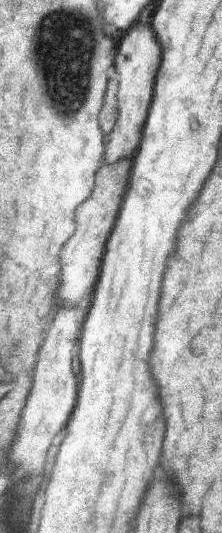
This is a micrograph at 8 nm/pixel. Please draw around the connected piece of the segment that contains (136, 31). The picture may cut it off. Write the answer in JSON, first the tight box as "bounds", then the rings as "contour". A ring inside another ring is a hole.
{"bounds":[103,20,162,164],"contour":[[[142,20],[126,31],[126,36],[119,41],[120,45],[114,54],[113,64],[116,67],[119,87],[117,88],[118,116],[105,143],[103,162],[114,164],[117,160],[134,157],[142,140],[143,126],[154,94],[156,73],[161,65],[162,50],[156,42],[156,35],[150,24],[140,24]]]}

